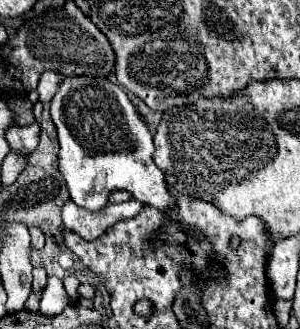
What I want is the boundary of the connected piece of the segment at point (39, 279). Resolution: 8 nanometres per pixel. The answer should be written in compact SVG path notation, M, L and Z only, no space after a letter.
M41 265L35 267L35 269L33 269L33 295L31 295L31 297L35 297L35 291L41 291L41 289L43 289L45 281L47 281L45 269L43 269Z

